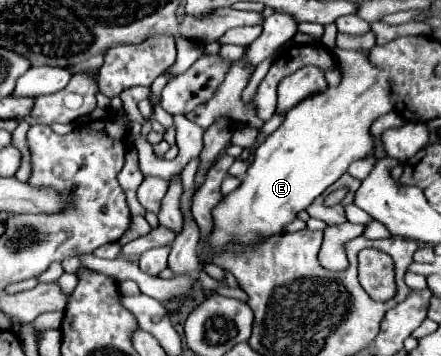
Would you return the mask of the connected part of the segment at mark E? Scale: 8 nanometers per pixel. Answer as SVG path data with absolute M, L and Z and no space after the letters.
M336 47L334 57L342 81L292 107L284 123L254 149L254 161L240 187L226 195L212 213L214 233L210 237L210 251L218 251L230 239L254 245L262 237L280 233L284 225L296 219L298 211L312 205L318 195L338 181L350 163L372 153L374 139L370 127L396 105L392 83L380 67L364 55L356 55L356 51Z

